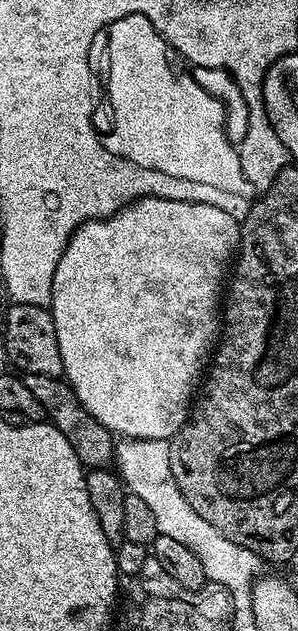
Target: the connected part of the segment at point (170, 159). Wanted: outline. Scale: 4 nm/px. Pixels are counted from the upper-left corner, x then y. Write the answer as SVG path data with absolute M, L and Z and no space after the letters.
M123 17L111 25L107 31L107 45L101 45L101 73L106 84L113 85L120 77L121 71L129 79L137 79L141 75L141 95L133 91L129 96L116 95L112 89L105 90L101 95L101 111L97 115L105 115L105 131L109 133L109 145L129 155L135 163L143 165L147 171L167 175L169 178L181 179L181 182L197 183L202 186L213 187L213 191L221 191L221 195L233 195L233 199L241 199L248 212L266 191L260 183L249 176L241 159L241 145L227 145L223 139L223 115L217 105L211 105L211 93L207 87L195 87L195 81L189 75L171 75L165 65L163 47L159 35L154 35L149 23L141 17Z

